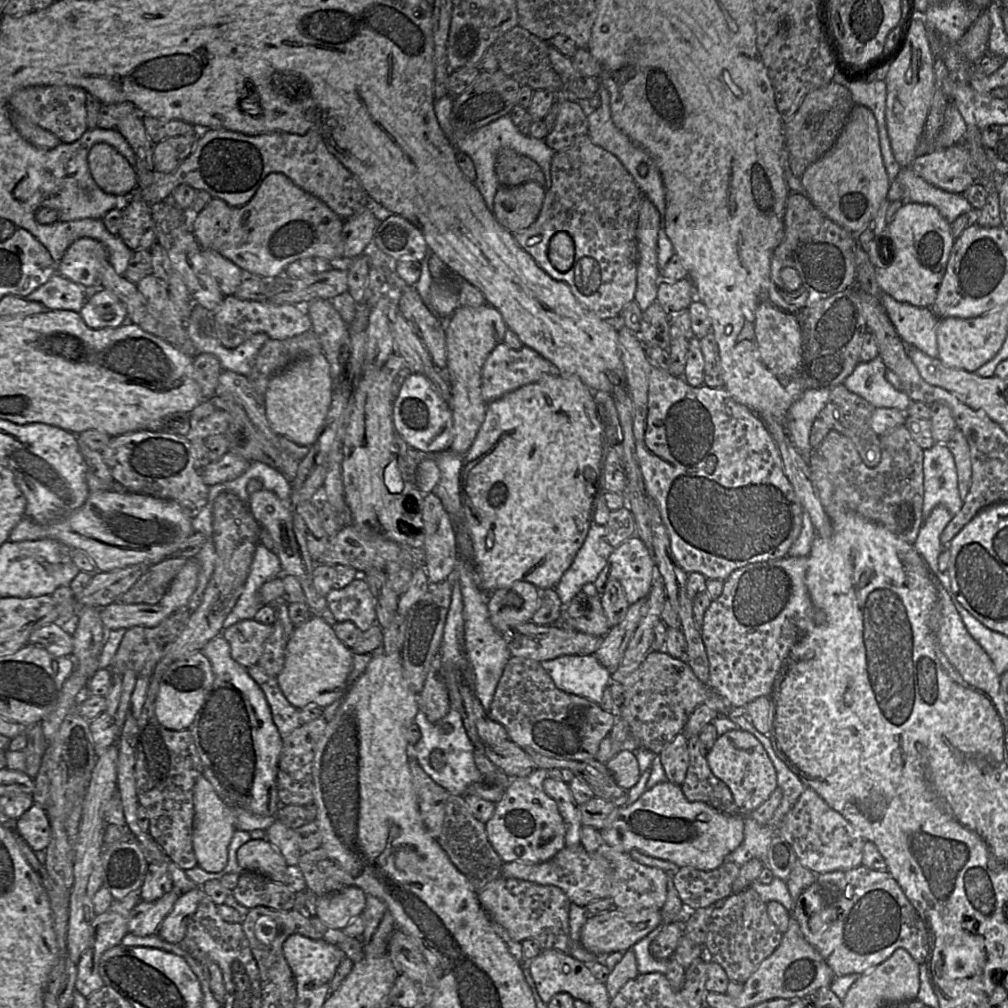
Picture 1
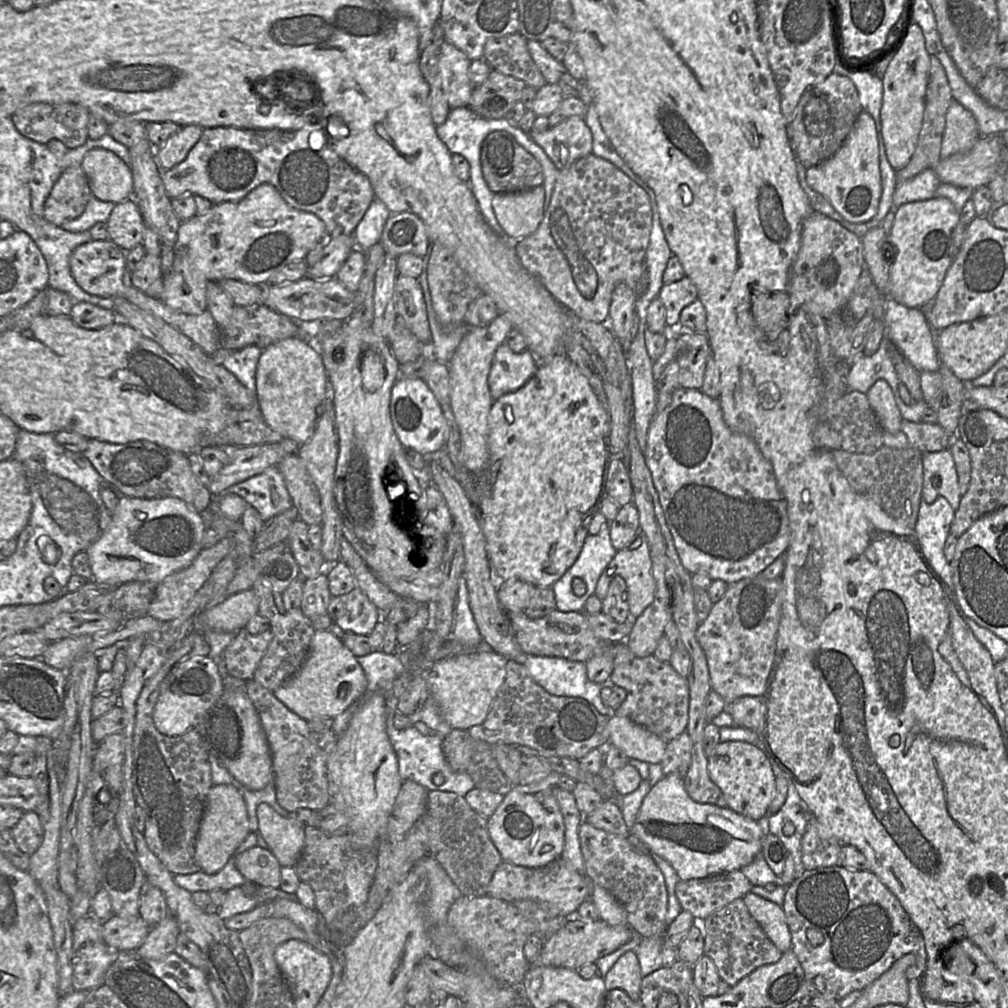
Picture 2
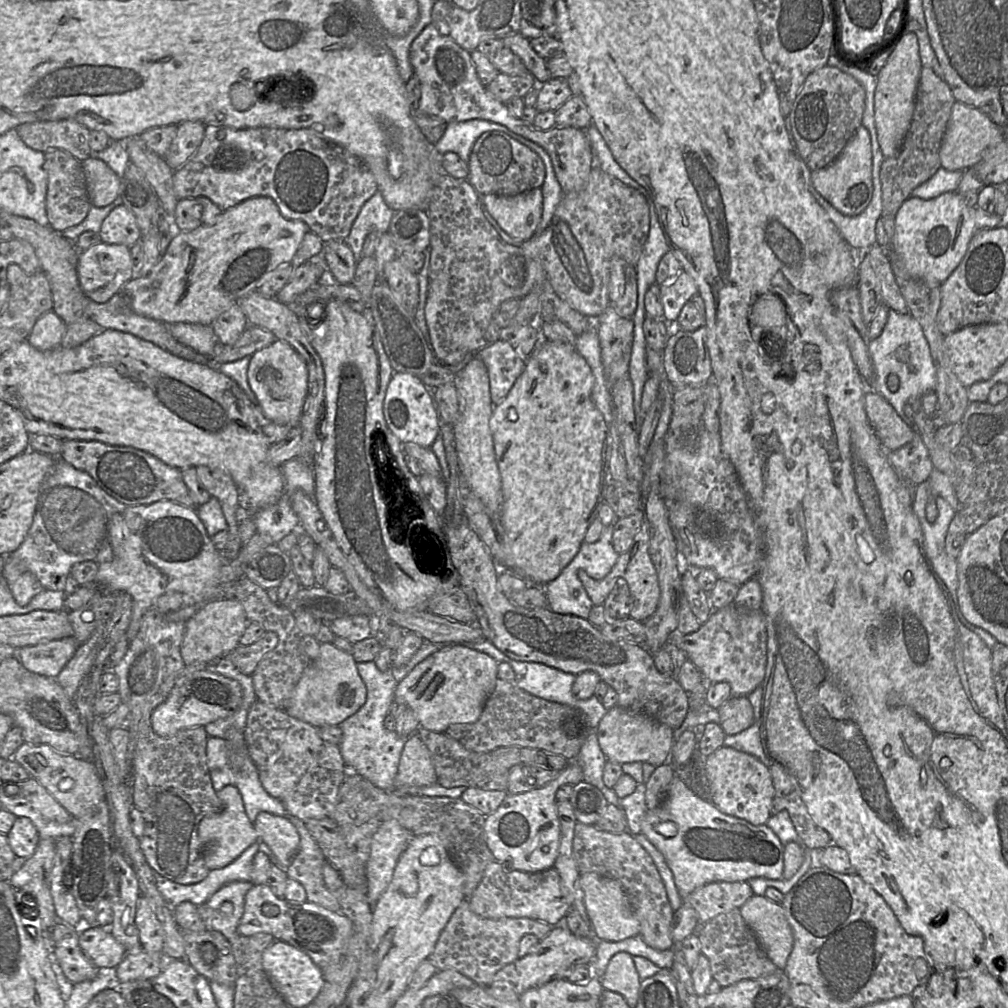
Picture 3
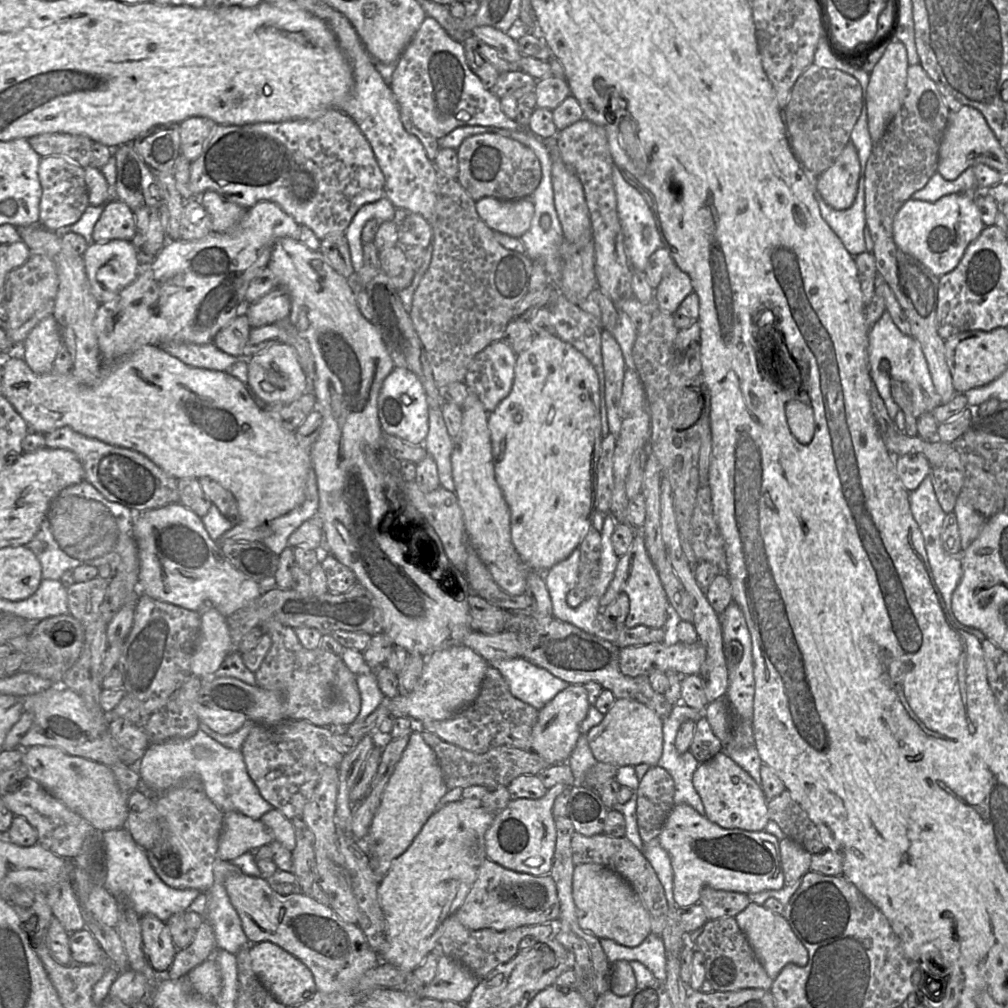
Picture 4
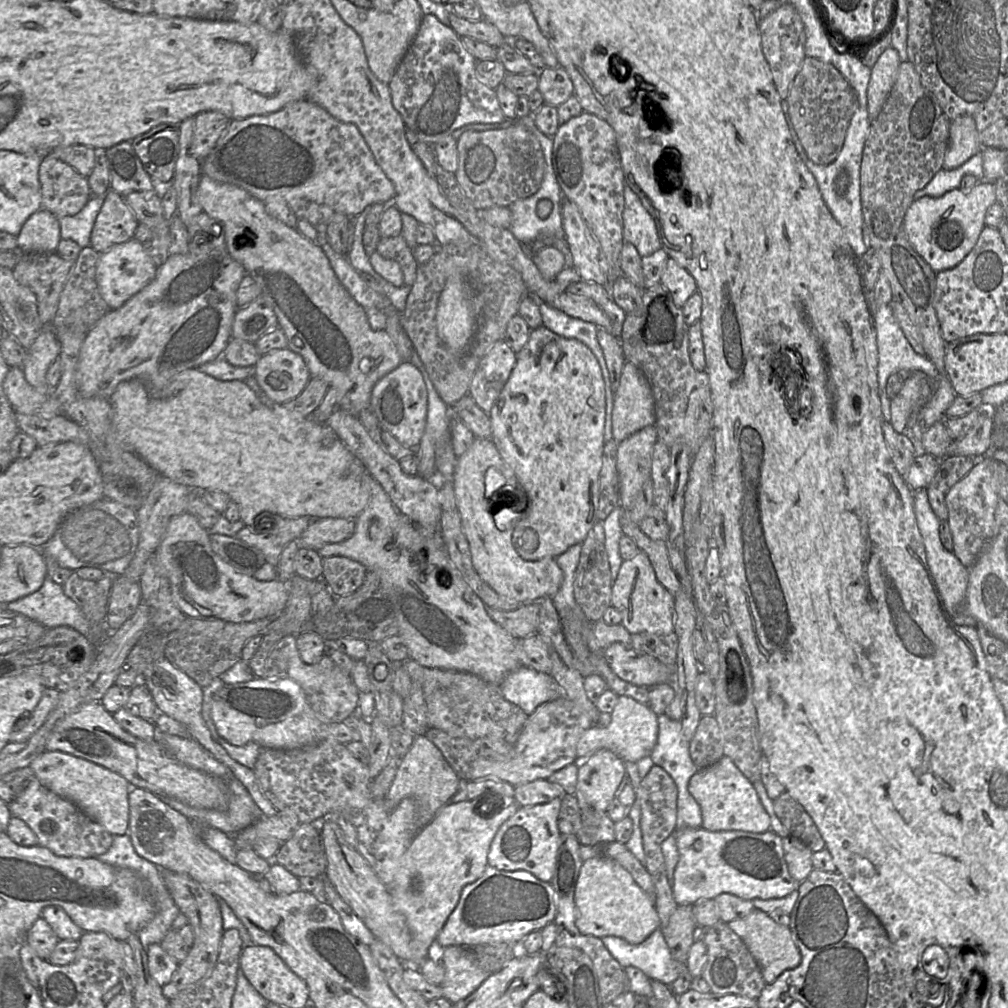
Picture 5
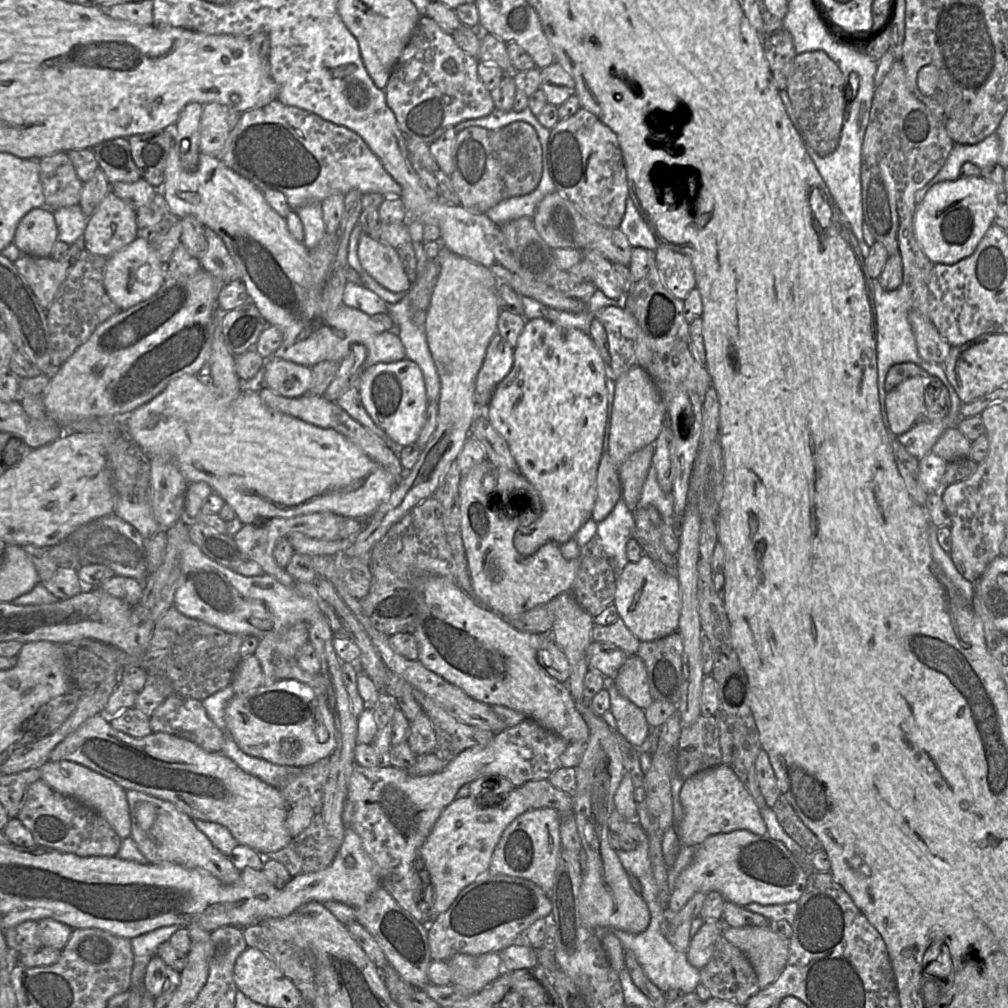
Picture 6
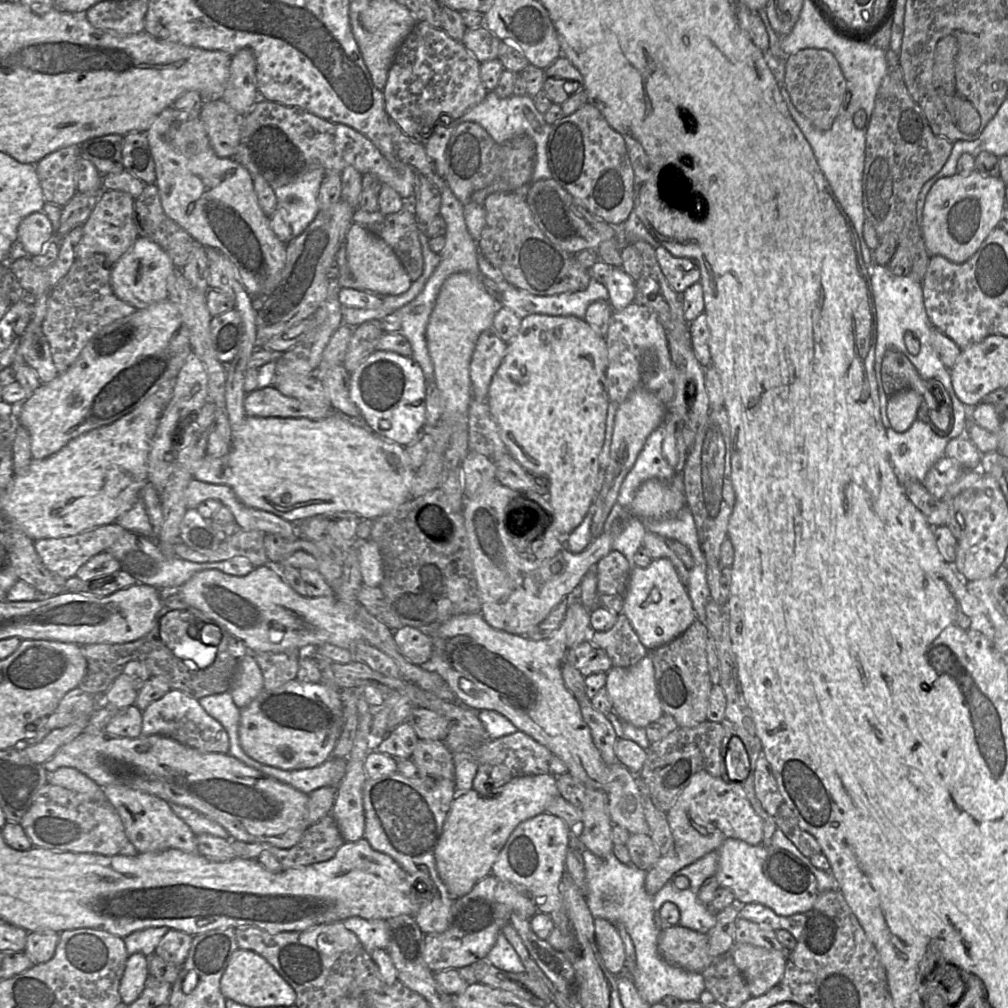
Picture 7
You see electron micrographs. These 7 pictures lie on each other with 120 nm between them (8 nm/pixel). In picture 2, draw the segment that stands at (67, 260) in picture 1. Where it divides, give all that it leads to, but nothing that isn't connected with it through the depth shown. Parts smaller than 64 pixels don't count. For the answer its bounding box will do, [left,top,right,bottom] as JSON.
[70,240,127,298]

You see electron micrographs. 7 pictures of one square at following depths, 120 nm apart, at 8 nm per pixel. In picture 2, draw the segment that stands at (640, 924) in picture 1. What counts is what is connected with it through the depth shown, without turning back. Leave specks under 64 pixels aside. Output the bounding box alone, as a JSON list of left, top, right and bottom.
[531,920,635,970]

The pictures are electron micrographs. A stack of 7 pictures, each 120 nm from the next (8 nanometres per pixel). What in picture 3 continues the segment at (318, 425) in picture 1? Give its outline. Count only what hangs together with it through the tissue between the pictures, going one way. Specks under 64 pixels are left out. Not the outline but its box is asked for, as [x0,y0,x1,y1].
[247,339,308,426]

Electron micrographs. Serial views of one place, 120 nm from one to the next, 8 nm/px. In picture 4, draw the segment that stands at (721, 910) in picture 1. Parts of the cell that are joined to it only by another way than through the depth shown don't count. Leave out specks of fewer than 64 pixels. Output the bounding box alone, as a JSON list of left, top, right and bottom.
[694,917,773,991]

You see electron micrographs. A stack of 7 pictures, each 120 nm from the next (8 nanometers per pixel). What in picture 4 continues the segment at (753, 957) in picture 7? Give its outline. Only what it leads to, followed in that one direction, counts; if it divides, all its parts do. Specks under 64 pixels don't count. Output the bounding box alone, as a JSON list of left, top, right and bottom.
[734,902,807,980]

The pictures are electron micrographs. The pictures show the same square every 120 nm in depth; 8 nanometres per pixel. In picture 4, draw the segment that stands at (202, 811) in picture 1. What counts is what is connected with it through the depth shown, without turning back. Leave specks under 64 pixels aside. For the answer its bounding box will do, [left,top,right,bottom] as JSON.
[216,811,274,861]

